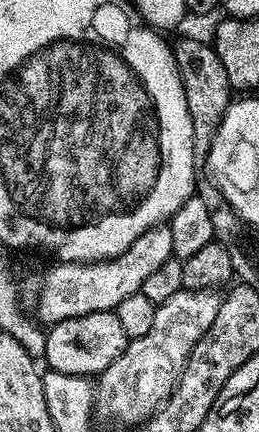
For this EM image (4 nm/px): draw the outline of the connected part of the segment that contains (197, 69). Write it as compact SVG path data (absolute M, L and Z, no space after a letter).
M198 39L173 40L172 50L184 85L188 113L192 117L194 150L198 153L205 153L209 151L216 129L224 117L226 108L232 102L232 88L228 81L228 73L224 73L224 65L220 65L220 57L209 42L201 43Z

